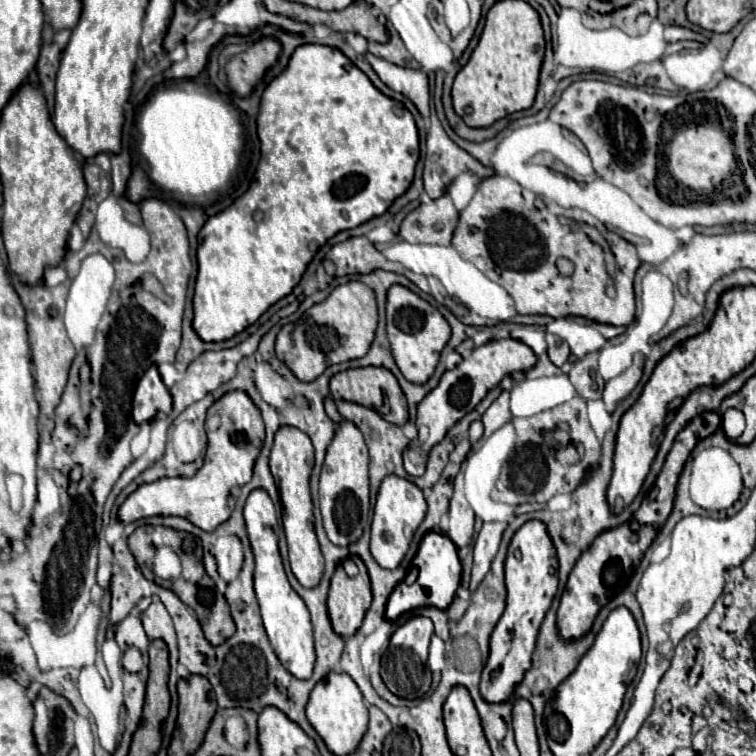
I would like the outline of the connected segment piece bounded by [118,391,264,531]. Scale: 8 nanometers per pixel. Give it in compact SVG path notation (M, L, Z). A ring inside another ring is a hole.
M228 391L208 411L208 415L220 417L220 427L208 437L208 453L204 465L192 477L158 479L154 483L140 485L120 507L120 521L130 523L134 519L152 515L178 515L204 531L214 531L230 517L228 495L236 485L244 485L252 479L252 467L260 453L264 439L264 421L260 409L254 405L248 393Z

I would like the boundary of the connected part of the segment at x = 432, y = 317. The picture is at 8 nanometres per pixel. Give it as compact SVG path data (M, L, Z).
M392 285L388 289L388 301L386 301L386 327L388 327L388 341L392 345L392 355L402 375L412 383L426 383L438 365L440 351L450 339L448 321L442 317L438 309L420 299L408 287Z

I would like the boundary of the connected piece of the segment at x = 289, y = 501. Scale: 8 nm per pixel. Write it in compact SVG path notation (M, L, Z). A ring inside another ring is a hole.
M284 425L276 431L274 447L270 452L270 471L280 491L283 506L282 523L290 551L290 567L300 585L316 587L324 573L324 557L320 553L320 545L314 531L314 507L310 499L310 473L314 467L314 447L310 437L290 425Z

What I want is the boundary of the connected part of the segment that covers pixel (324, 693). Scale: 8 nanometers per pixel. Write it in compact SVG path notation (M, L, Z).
M330 671L312 689L310 701L306 705L306 717L334 755L348 755L358 747L362 735L366 733L368 707L364 703L362 691L358 689L358 685L354 683L354 679L350 675Z

